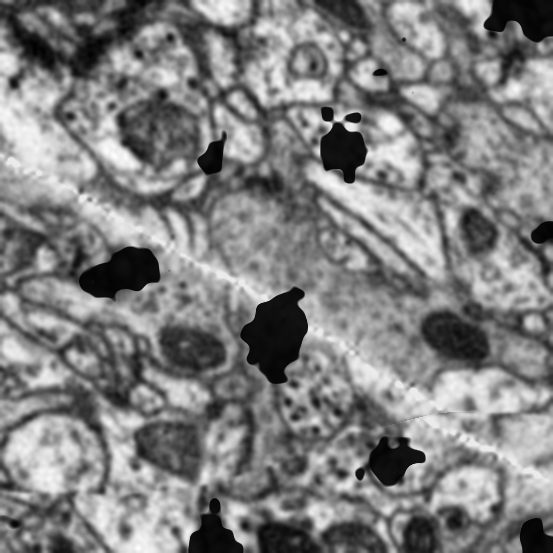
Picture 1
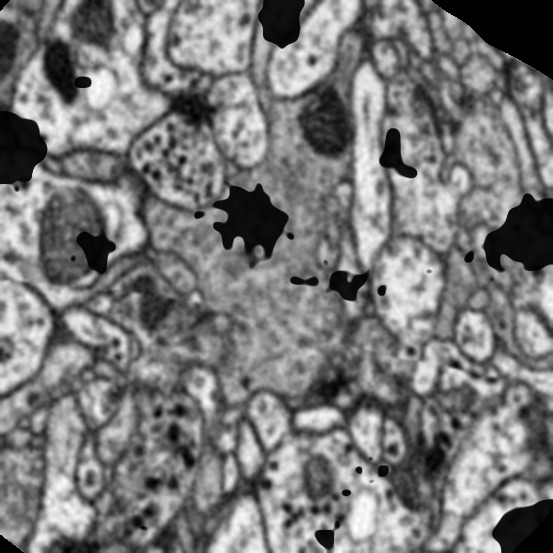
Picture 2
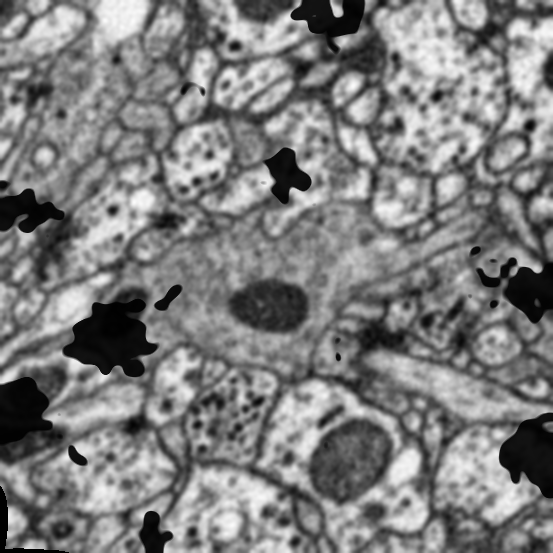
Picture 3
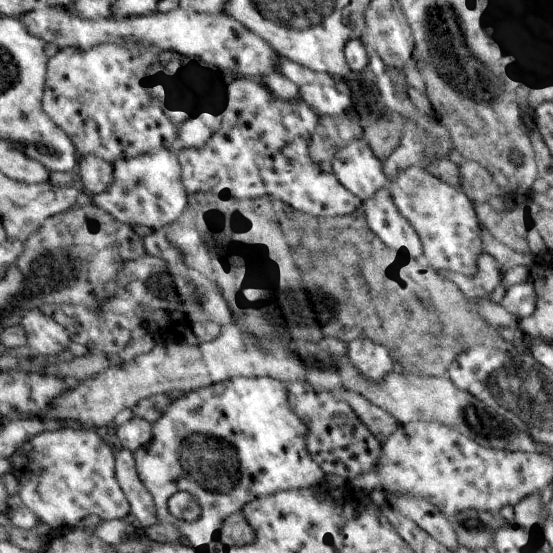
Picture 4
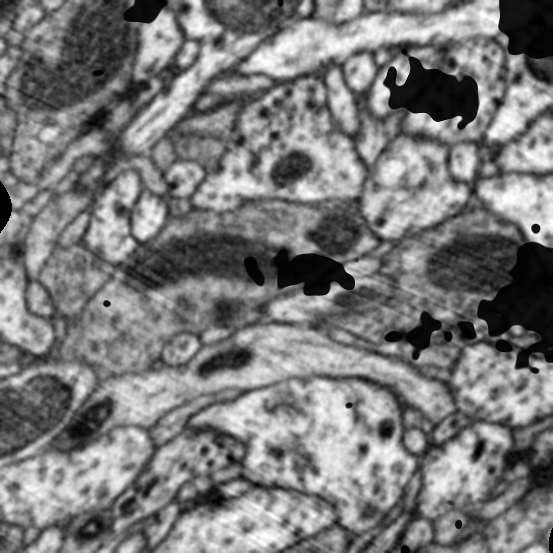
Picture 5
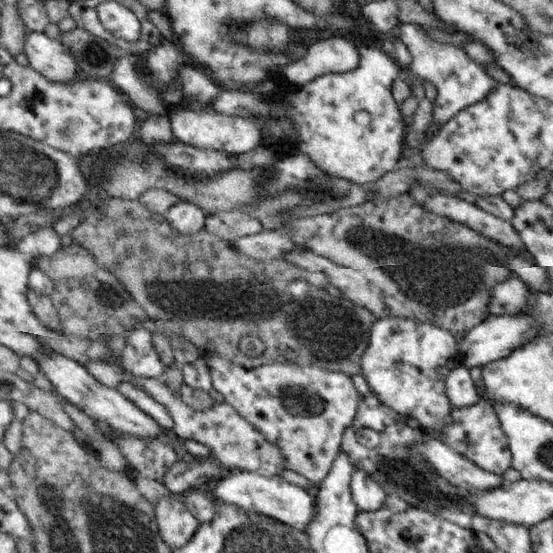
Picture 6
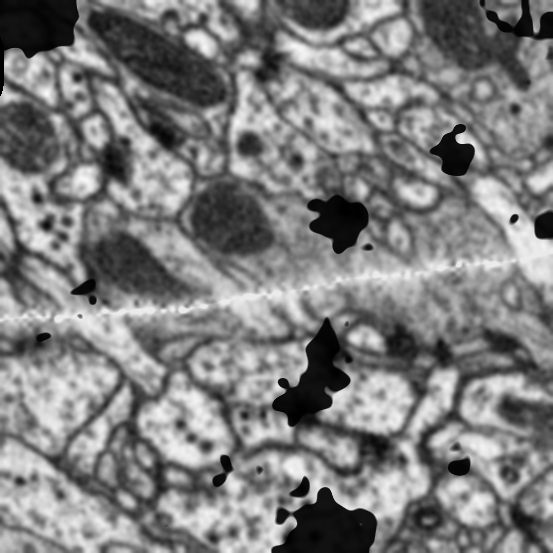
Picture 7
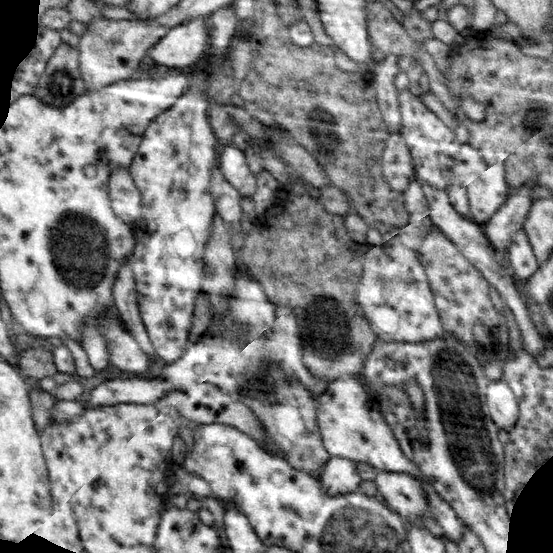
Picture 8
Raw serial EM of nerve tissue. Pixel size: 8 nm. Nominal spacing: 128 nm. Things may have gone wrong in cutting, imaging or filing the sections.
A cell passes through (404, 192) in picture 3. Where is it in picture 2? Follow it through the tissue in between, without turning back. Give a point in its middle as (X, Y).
(268, 417)

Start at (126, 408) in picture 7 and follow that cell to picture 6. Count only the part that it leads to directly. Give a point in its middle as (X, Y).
(461, 81)

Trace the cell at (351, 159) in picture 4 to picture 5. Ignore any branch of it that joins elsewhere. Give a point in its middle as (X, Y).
(184, 177)

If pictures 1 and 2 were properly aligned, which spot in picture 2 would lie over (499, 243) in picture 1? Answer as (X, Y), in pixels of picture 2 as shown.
(418, 146)

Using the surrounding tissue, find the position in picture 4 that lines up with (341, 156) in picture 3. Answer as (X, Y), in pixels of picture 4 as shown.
(211, 156)

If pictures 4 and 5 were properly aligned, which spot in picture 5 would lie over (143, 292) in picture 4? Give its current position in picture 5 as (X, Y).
(411, 294)

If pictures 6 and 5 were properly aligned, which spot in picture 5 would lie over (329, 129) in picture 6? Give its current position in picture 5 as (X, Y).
(334, 416)

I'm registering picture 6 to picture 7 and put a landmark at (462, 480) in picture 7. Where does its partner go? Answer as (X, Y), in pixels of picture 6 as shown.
(75, 93)

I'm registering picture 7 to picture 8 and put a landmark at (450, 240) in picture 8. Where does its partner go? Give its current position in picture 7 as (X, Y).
(350, 121)

